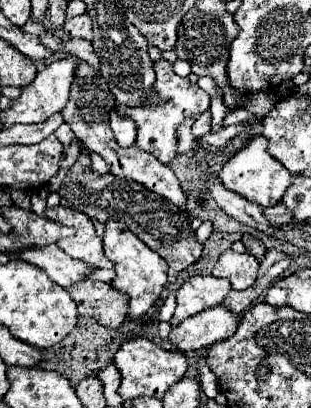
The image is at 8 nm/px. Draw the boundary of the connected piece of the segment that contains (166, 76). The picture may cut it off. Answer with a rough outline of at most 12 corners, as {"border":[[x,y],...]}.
{"border":[[166,59],[154,63],[160,103],[124,107],[136,147],[162,163],[176,157],[176,129],[210,97]]}

